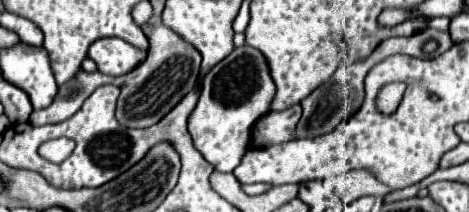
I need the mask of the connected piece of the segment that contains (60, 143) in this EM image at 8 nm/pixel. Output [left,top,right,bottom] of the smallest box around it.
[39,137,75,164]

